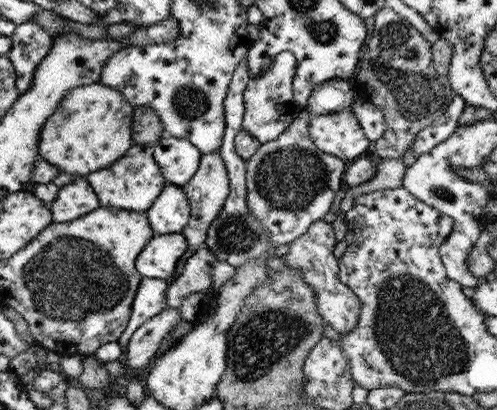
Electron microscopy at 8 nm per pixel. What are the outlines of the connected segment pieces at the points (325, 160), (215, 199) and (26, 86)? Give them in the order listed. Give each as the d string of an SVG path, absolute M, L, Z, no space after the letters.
M305 108L297 114L294 122L276 139L261 144L247 163L247 202L250 212L264 224L264 230L270 236L270 250L276 250L282 244L289 244L299 238L308 227L320 220L336 200L336 192L342 186L342 176L346 176L346 162L320 150L310 135L310 117Z
M206 154L202 156L202 162L199 163L199 170L195 172L194 178L183 187L186 189L187 198L192 206L192 218L187 222L187 226L181 232L188 240L188 250L190 252L199 251L207 242L207 231L210 224L223 212L226 198L228 198L228 172L227 165L219 156L215 154Z
M26 22L15 28L11 36L11 49L8 57L16 71L16 88L20 94L30 90L36 68L44 56L50 52L56 35L44 31L44 27L34 22Z

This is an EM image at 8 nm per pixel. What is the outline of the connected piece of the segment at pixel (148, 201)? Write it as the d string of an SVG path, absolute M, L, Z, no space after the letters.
M153 144L132 146L132 152L128 152L124 160L118 160L116 164L112 164L112 168L104 168L88 176L88 180L92 180L92 188L100 192L100 200L104 200L104 206L128 208L136 212L148 211L154 206L155 200L162 194L168 182L159 163L155 161L152 147Z

